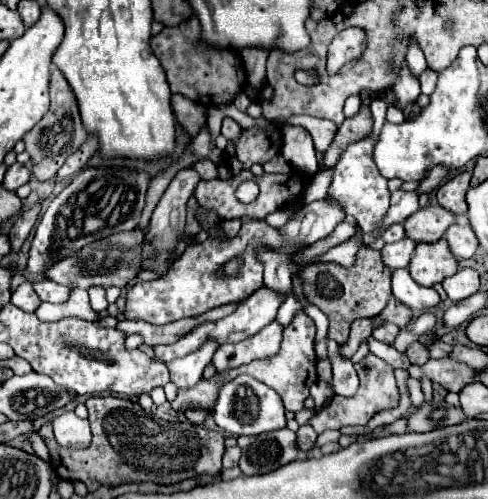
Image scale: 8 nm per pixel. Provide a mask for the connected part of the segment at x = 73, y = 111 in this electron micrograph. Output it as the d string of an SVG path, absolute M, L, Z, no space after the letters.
M53 68L51 72L51 108L55 108L55 112L53 110L47 112L45 118L23 138L27 152L31 154L33 160L33 174L37 178L53 178L67 160L67 156L87 140L87 130L81 122L75 94L67 84L65 76L57 68Z

